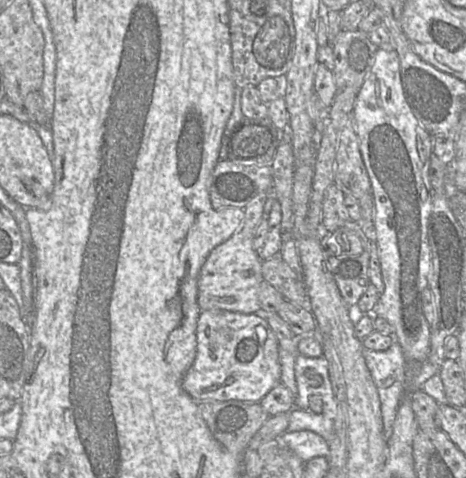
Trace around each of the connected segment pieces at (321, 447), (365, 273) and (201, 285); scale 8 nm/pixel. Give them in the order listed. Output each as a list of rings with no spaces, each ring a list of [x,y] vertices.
[[[286,431],[278,440],[304,462],[316,457],[328,458],[330,454],[329,443],[311,431]]]
[[[370,249],[358,256],[332,255],[326,256],[324,265],[335,280],[344,301],[350,307],[357,303],[370,285],[369,262]]]
[[[255,199],[250,202],[244,209],[244,218],[239,229],[227,241],[214,248],[202,263],[197,274],[197,301],[202,311],[221,309],[241,313],[258,313],[264,315],[259,301],[259,286],[266,282],[262,275],[262,262],[257,249],[254,248],[254,237],[261,224],[264,205],[268,199]]]

